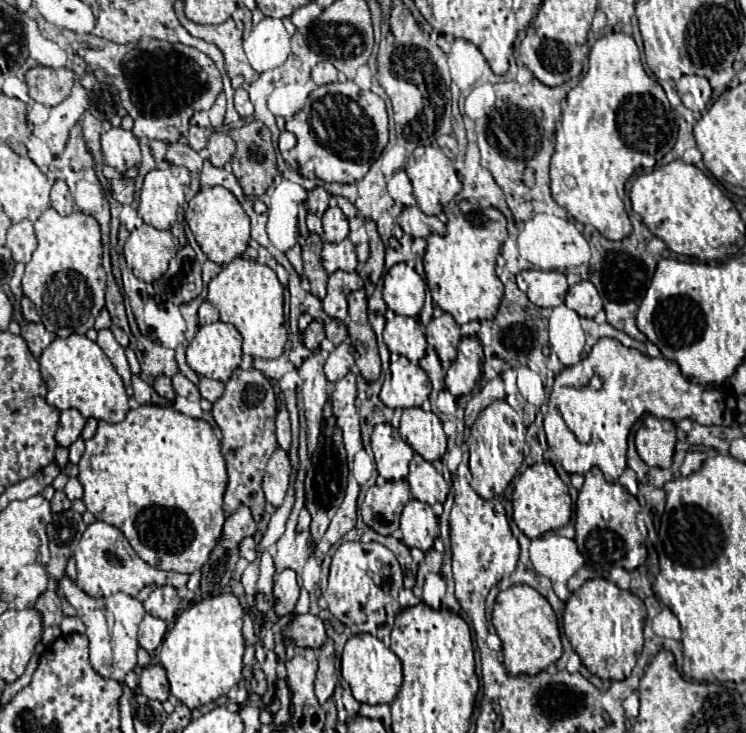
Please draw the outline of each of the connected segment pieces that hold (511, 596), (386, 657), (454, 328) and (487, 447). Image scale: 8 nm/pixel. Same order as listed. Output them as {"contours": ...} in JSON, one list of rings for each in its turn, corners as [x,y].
{"contours":[[[[514,584],[498,594],[492,610],[492,624],[502,640],[504,666],[512,676],[518,674],[534,676],[546,670],[562,656],[562,642],[556,614],[548,604],[548,600],[526,584]]],[[[356,634],[346,642],[342,652],[342,678],[350,684],[352,694],[358,702],[366,702],[372,706],[390,704],[402,686],[402,664],[398,656],[378,638],[370,634]]],[[[450,314],[432,318],[432,322],[426,326],[425,336],[428,344],[432,344],[432,348],[436,350],[436,354],[442,362],[442,368],[444,370],[450,368],[450,364],[456,356],[458,344],[462,340],[460,326],[454,322],[454,318]]],[[[498,400],[484,408],[474,422],[469,446],[469,468],[472,472],[472,488],[482,498],[500,498],[512,478],[518,474],[525,457],[530,453],[530,447],[525,440],[526,426],[518,413],[506,402]]]]}

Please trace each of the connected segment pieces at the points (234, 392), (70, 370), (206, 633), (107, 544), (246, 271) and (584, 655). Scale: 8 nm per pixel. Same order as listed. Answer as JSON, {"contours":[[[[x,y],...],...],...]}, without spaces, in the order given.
{"contours":[[[[238,368],[226,382],[224,394],[214,402],[212,416],[222,430],[222,454],[228,468],[228,488],[224,494],[224,510],[232,514],[240,504],[246,504],[252,510],[254,520],[262,518],[264,512],[264,492],[262,492],[262,472],[268,458],[278,448],[274,436],[274,418],[276,418],[276,394],[266,376],[258,370]]],[[[74,334],[68,338],[54,338],[54,342],[40,356],[40,374],[48,386],[46,400],[58,410],[76,408],[84,418],[106,422],[122,422],[130,410],[126,386],[120,374],[102,348],[86,336]]],[[[234,594],[208,596],[184,610],[174,628],[164,636],[160,662],[168,672],[172,694],[190,710],[206,706],[230,692],[242,678],[244,608]]],[[[100,520],[86,528],[73,557],[77,571],[76,583],[86,594],[94,598],[109,597],[120,591],[128,596],[138,596],[138,592],[144,586],[154,584],[158,576],[158,572],[152,566],[138,558],[138,554],[132,550],[128,540],[116,526],[110,526]]],[[[238,256],[208,282],[206,298],[220,312],[220,320],[234,324],[242,334],[244,354],[252,358],[278,358],[282,354],[288,338],[284,326],[284,286],[272,268]]],[[[594,578],[586,580],[586,584],[572,592],[570,600],[566,600],[564,634],[592,674],[604,680],[624,680],[630,676],[642,652],[644,620],[646,606],[636,594],[618,588],[606,578]]]]}

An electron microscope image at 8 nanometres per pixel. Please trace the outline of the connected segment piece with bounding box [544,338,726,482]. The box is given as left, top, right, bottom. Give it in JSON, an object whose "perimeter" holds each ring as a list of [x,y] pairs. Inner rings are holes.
{"perimeter":[[[602,338],[586,358],[562,368],[556,376],[544,416],[544,430],[548,446],[556,452],[568,474],[586,474],[592,466],[598,466],[606,480],[616,482],[626,470],[628,434],[640,416],[652,414],[672,422],[690,418],[712,426],[724,422],[724,412],[726,398],[722,392],[688,382],[672,360],[650,358],[618,344],[614,338]]]}

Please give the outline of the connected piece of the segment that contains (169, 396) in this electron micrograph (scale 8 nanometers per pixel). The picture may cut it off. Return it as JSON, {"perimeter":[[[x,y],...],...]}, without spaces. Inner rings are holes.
{"perimeter":[[[160,374],[156,380],[154,380],[154,390],[160,394],[160,396],[164,396],[166,400],[174,400],[174,390],[172,390],[172,382],[170,382],[170,378],[168,376],[164,376],[164,374]]]}

